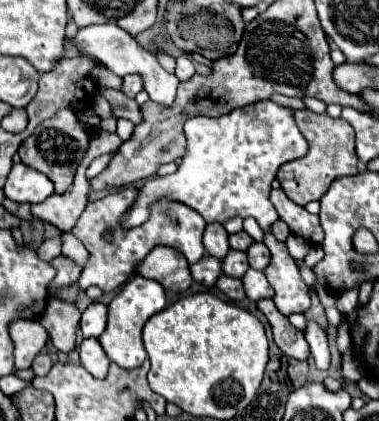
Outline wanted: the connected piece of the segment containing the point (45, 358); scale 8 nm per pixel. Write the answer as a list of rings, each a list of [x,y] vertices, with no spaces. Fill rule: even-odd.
[[[38,354],[36,358],[34,358],[34,364],[32,364],[32,368],[34,368],[34,372],[36,372],[36,376],[46,376],[48,372],[50,372],[50,368],[52,368],[52,358],[48,356],[48,354]]]

